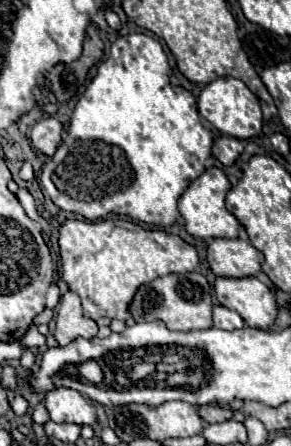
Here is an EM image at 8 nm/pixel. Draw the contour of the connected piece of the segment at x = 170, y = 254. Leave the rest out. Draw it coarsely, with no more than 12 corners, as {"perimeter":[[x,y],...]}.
{"perimeter":[[65,219],[61,277],[83,315],[127,319],[135,289],[199,267],[181,237]]}

